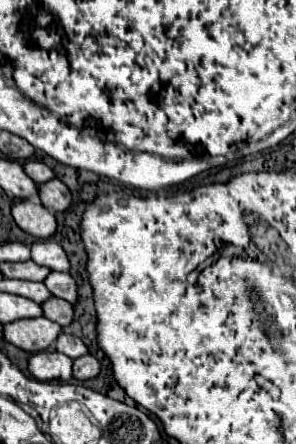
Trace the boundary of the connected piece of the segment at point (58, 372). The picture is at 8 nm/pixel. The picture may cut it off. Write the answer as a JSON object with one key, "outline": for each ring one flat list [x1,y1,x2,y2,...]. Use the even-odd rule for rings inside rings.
{"outline":[[55,350,37,352,29,358,29,372,37,380,69,382,73,378,73,360]]}

